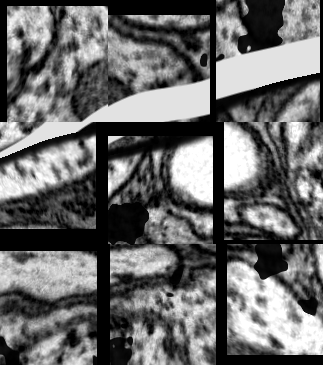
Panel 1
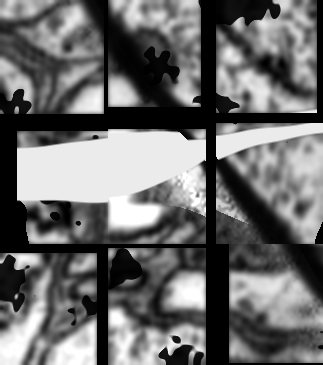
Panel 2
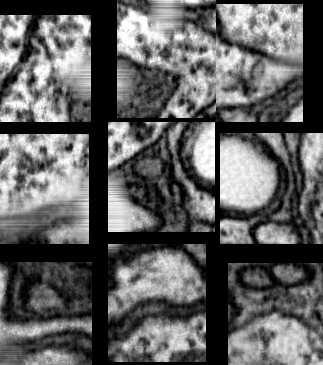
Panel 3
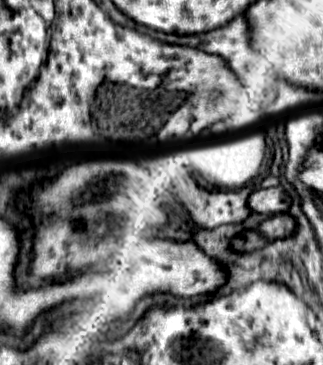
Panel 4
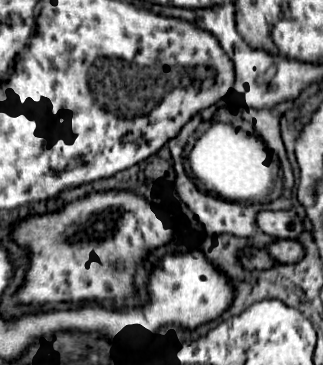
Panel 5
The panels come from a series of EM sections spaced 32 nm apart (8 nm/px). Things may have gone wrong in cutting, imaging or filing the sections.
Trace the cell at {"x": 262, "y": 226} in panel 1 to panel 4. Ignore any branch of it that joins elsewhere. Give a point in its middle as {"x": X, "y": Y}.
{"x": 274, "y": 199}

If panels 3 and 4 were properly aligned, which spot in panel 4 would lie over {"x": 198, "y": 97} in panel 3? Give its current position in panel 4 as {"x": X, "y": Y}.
{"x": 199, "y": 114}

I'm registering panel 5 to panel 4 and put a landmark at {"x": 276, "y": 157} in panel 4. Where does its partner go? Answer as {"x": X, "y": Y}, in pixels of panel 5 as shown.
{"x": 285, "y": 179}

